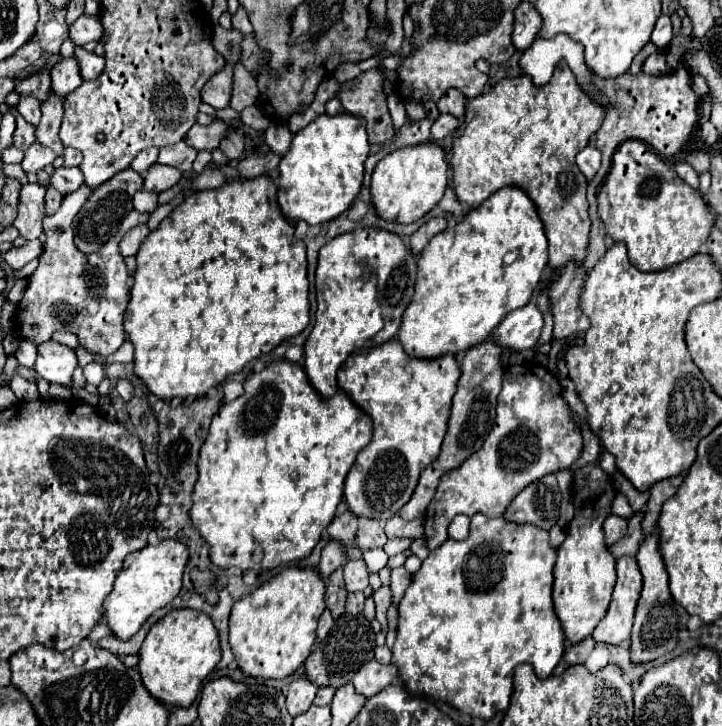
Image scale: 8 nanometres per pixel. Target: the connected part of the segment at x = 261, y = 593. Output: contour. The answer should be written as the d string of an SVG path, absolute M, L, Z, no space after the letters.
M288 567L260 585L254 593L238 599L230 613L230 647L238 667L252 677L284 679L310 655L316 639L316 623L326 609L326 585L314 567Z

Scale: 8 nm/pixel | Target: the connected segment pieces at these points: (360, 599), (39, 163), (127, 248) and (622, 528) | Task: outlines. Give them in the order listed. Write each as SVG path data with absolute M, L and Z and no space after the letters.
M350 593L346 599L346 611L352 615L360 615L364 609L364 593Z
M38 141L32 143L32 147L26 151L24 161L22 161L22 169L26 173L38 173L40 169L44 169L46 165L52 165L52 161L56 159L56 153L50 151L48 147L42 147Z
M138 225L138 227L130 229L122 237L122 241L120 241L120 253L122 253L122 257L136 255L138 249L140 249L140 245L142 245L142 241L148 237L148 233L150 233L150 229L146 225Z
M610 515L604 523L604 533L606 533L606 543L614 545L616 541L620 541L628 531L628 521L624 517L618 515Z

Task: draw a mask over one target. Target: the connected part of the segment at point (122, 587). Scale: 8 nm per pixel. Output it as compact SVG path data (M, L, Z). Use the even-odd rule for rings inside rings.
M164 539L158 545L146 545L130 553L122 571L116 577L112 593L106 597L106 623L120 639L130 639L142 623L160 607L168 605L182 589L182 575L188 563L188 547L174 539Z

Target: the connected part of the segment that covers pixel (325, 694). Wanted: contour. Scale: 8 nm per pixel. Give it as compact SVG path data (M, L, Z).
M320 687L316 693L316 699L314 699L314 705L328 705L332 701L334 693L336 693L334 687Z

